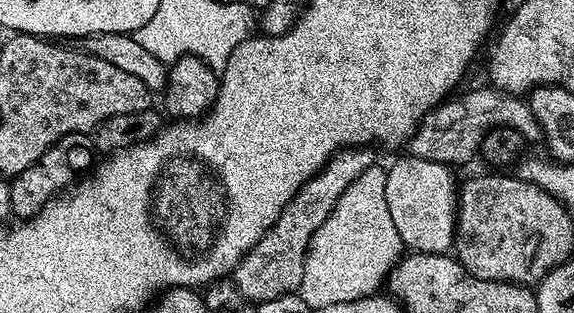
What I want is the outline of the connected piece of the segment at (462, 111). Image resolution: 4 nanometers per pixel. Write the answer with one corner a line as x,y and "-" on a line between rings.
490,85
485,86
466,91
463,95
455,94
430,110
422,118
421,125
414,130
414,136
408,140
409,154
447,165
466,163
473,155
479,154
484,137
494,127
516,129
516,133
520,133
526,141
542,139
540,125
525,98
507,95

